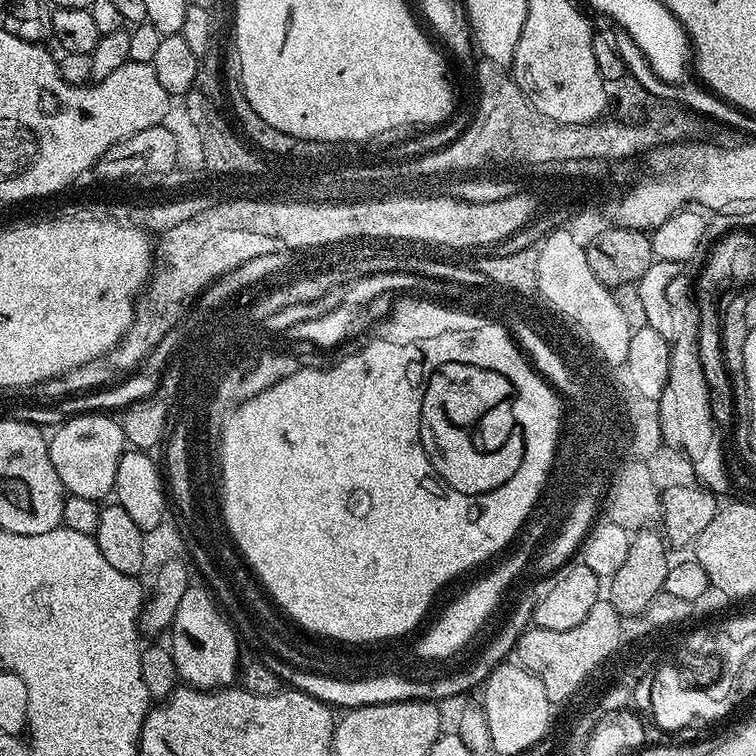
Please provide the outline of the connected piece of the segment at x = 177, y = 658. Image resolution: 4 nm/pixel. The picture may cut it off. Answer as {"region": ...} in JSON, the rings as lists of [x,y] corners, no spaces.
{"region":[[[190,586],[186,594],[182,594],[182,602],[178,602],[178,610],[172,619],[170,629],[170,647],[172,657],[176,663],[176,670],[179,679],[185,685],[193,688],[203,688],[205,690],[215,690],[217,688],[229,687],[237,679],[238,669],[242,663],[240,656],[240,644],[236,641],[236,632],[228,625],[229,617],[218,607],[213,593],[207,587],[196,588]]]}

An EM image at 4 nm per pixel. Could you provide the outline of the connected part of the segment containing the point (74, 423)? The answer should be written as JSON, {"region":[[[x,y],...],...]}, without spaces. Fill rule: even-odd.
{"region":[[[74,415],[64,420],[53,431],[57,432],[50,436],[48,440],[50,462],[54,462],[54,470],[58,470],[58,478],[65,493],[97,502],[113,495],[118,462],[126,450],[126,437],[121,421],[116,418],[111,420],[108,416],[111,415]]]}

